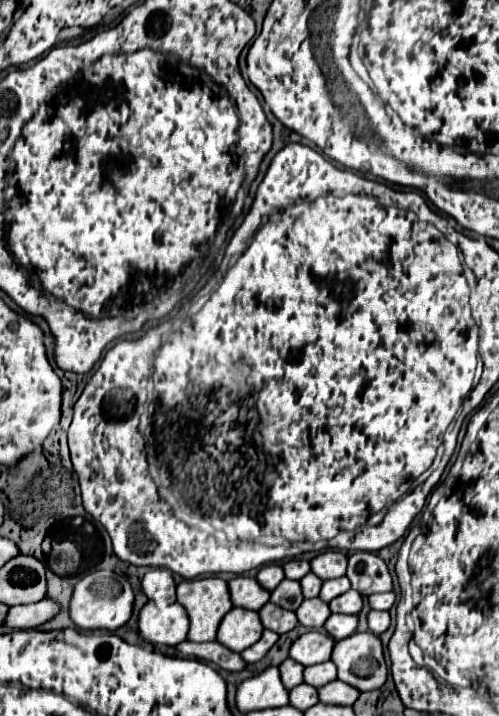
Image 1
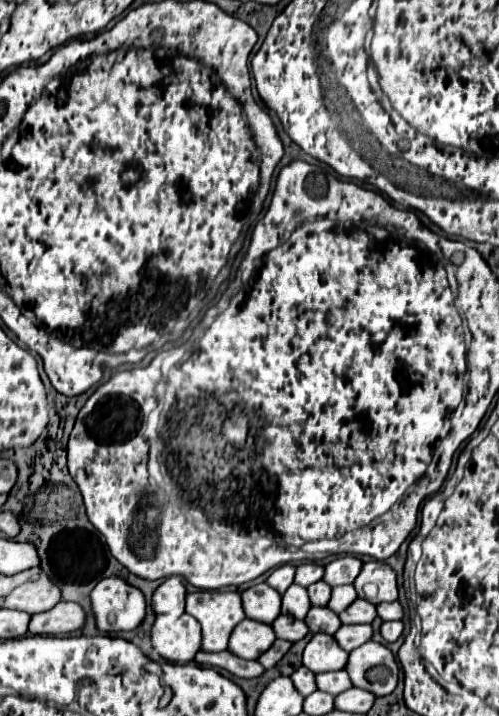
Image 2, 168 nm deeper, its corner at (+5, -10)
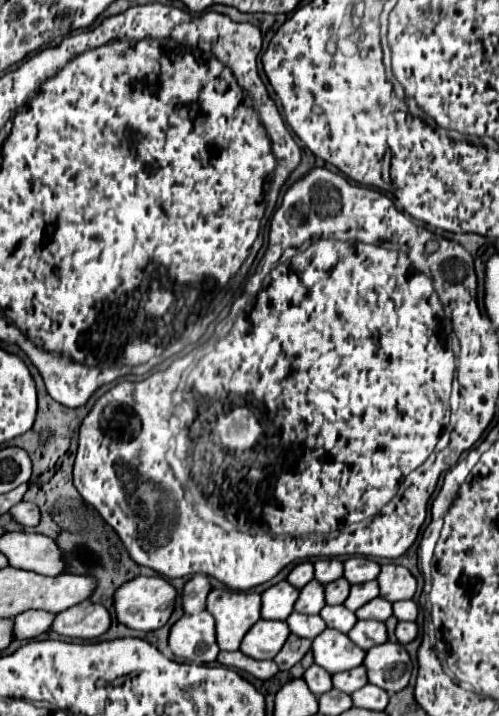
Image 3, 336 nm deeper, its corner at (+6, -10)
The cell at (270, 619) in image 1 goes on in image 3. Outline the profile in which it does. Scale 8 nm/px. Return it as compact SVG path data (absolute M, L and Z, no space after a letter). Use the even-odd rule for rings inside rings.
M292 613L286 619L290 633L304 637L304 639L314 639L318 633L322 633L326 629L326 623L322 623L322 619L318 615L302 615L302 613Z

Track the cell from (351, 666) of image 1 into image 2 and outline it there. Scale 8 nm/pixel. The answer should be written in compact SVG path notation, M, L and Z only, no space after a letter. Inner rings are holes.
M365 643L349 653L347 673L355 687L367 689L377 697L389 695L399 683L399 663L381 643Z

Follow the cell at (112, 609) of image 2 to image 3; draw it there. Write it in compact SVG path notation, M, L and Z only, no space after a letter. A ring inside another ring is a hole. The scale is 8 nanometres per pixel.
M134 577L114 591L116 619L118 619L118 623L122 623L130 629L154 631L168 621L176 595L178 595L176 589L162 577Z

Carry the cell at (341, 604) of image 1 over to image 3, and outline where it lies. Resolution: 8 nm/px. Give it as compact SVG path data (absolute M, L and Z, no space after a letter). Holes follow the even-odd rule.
M376 597L372 601L368 601L366 605L362 605L360 609L354 611L358 619L376 619L376 621L386 621L392 615L392 603Z

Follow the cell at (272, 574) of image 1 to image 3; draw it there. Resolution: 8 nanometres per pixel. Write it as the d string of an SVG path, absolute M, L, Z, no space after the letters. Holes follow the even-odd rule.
M304 561L304 563L294 565L294 569L286 577L286 581L290 581L290 585L294 585L298 589L302 589L312 579L314 579L314 567L312 567L310 561Z

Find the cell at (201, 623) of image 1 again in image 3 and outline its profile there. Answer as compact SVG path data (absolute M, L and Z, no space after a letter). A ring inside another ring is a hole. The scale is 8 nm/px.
M212 589L206 611L216 621L216 643L220 651L236 651L246 631L260 619L260 595L252 591Z

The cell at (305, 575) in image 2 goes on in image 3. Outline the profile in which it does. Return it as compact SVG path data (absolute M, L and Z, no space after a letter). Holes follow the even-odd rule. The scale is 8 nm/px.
M318 559L314 563L314 571L316 571L318 583L334 581L334 579L342 577L342 561L338 561L338 559Z

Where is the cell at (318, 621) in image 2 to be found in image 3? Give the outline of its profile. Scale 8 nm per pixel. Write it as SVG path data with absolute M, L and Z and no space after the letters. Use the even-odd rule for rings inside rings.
M326 605L322 611L320 611L320 617L326 621L328 627L332 629L338 629L342 633L348 633L354 623L356 623L356 615L352 611L348 611L344 605Z

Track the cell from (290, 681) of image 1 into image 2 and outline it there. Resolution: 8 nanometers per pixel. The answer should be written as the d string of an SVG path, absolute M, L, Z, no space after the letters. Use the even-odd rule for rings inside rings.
M299 667L299 669L291 675L291 679L293 679L297 691L299 691L303 697L307 697L307 695L311 695L313 691L317 691L317 687L315 687L315 673L313 673L313 671L307 671L307 667Z

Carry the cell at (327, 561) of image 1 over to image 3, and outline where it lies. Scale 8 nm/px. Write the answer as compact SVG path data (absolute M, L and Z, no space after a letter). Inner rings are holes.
M350 557L344 561L344 579L348 583L366 583L376 579L378 563L366 557Z

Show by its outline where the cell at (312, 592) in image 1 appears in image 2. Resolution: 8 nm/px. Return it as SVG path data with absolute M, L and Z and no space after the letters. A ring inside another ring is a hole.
M317 581L313 585L307 587L309 591L309 599L311 599L311 605L327 605L329 599L331 599L331 585L325 583L325 581Z

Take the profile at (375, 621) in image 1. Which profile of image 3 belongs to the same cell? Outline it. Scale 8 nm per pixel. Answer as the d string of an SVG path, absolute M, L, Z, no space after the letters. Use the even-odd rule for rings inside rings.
M398 621L394 633L396 633L396 639L398 639L402 645L406 645L406 643L410 643L410 641L416 637L418 627L416 627L416 623L410 623L410 621Z

